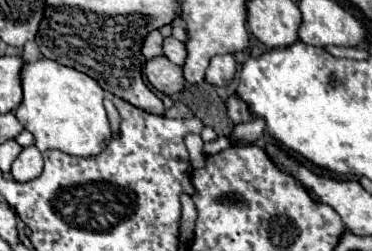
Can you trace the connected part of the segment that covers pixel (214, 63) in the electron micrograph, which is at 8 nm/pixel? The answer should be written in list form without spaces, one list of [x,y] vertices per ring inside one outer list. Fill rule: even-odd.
[[[215,55],[209,61],[205,81],[215,87],[227,87],[235,77],[235,59],[233,55]]]

